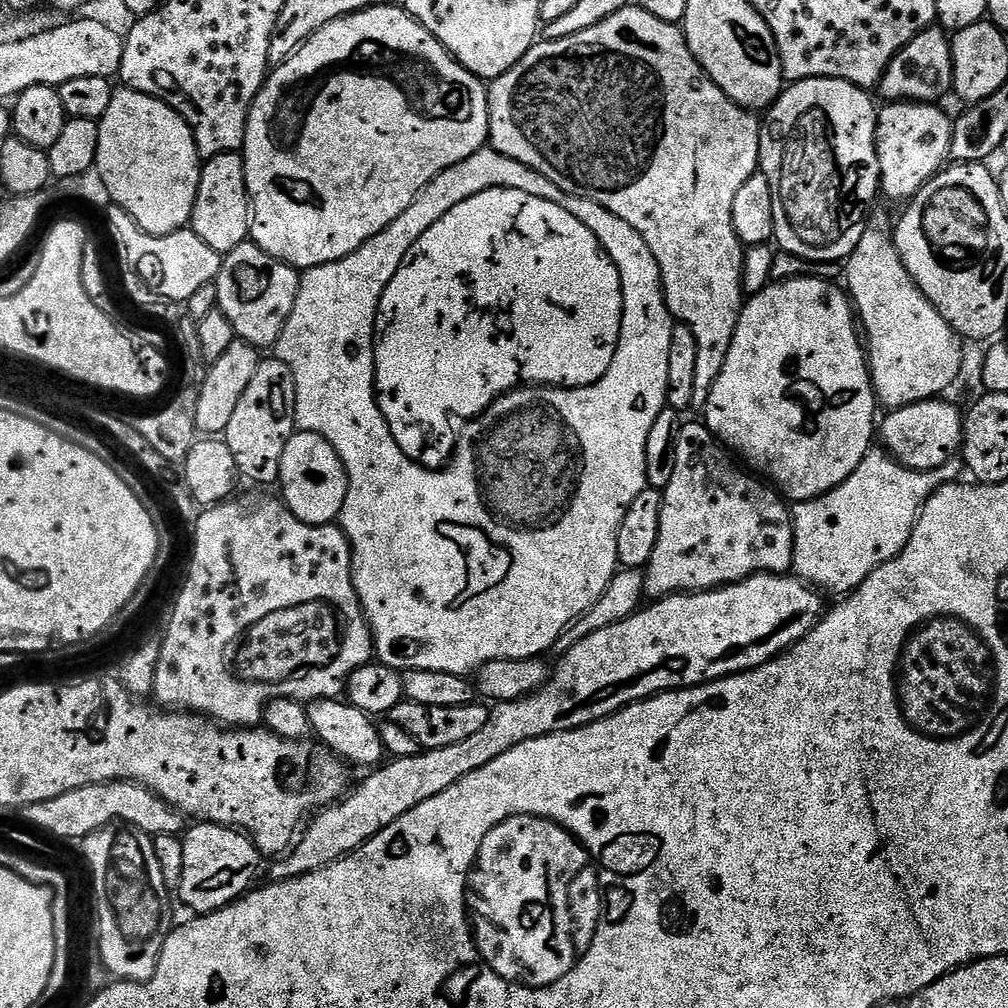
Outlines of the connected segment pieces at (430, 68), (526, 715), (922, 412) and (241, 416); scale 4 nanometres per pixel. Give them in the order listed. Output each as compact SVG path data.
M382 2L376 8L367 8L349 16L338 18L322 30L318 30L304 45L290 57L285 64L277 64L271 69L252 107L248 109L248 125L244 135L244 169L246 170L246 186L248 201L252 203L251 243L257 244L266 254L286 262L297 270L317 268L335 260L354 254L374 234L386 230L425 186L442 170L450 166L458 166L462 158L470 158L478 149L485 147L488 139L488 88L485 81L467 72L403 7L391 8L388 2Z
M759 572L757 576L747 576L737 584L725 584L722 588L712 588L708 592L666 596L652 602L649 608L641 607L635 616L614 622L614 626L606 626L606 630L598 630L582 638L582 642L559 657L557 664L560 665L551 669L550 679L544 687L523 696L521 700L497 703L489 711L486 726L482 726L478 734L466 738L466 742L429 748L410 758L392 758L369 771L365 775L368 777L364 784L357 788L355 785L343 799L319 809L307 821L309 824L308 829L307 824L303 829L304 837L302 832L291 851L273 863L277 864L272 868L271 879L289 880L295 876L305 876L307 872L325 868L336 860L343 860L351 852L357 852L383 828L402 818L402 814L414 810L414 806L442 794L442 790L454 786L454 782L466 778L466 774L494 762L494 758L502 758L506 750L514 750L514 746L522 742L537 740L555 732L569 732L606 718L636 700L646 700L650 696L657 696L659 692L670 692L673 688L693 688L696 684L708 684L712 680L721 680L724 676L749 672L751 668L770 662L775 656L783 656L824 615L826 603L824 604L823 598L825 599L817 589L805 584L795 575Z
M933 398L931 400L916 400L905 408L897 408L887 413L888 417L878 424L878 440L883 451L893 456L904 468L912 468L915 472L934 472L938 468L951 465L952 455L961 451L964 443L964 416L948 398Z
M275 358L261 359L250 386L242 393L234 415L230 417L230 426L222 434L230 454L234 454L234 466L241 477L253 480L256 484L275 485L280 479L282 450L290 442L296 427L296 387L294 374L286 362Z

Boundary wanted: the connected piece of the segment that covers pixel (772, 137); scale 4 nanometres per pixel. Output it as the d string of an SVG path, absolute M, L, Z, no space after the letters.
M814 78L813 80L797 80L795 82L789 83L787 87L783 89L780 93L780 97L775 100L774 103L770 105L770 107L763 113L762 123L760 125L760 163L758 165L758 170L764 177L766 178L766 182L770 182L770 194L774 198L774 240L778 245L780 243L779 251L781 253L789 252L792 256L797 256L800 260L813 260L816 264L828 264L831 260L840 260L840 262L847 261L848 256L855 252L857 246L860 244L860 239L862 238L862 234L864 233L864 225L866 223L866 217L869 215L870 209L873 207L872 199L875 196L878 196L878 193L881 191L880 187L880 170L879 170L879 160L878 154L875 150L875 128L876 128L876 117L877 117L877 105L872 105L872 100L867 91L863 88L859 88L858 86L854 86L850 82L846 82L845 80L831 80L830 78Z

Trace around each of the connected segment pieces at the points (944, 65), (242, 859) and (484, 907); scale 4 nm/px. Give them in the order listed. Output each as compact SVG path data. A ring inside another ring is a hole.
M933 26L931 28L927 28L926 30L922 30L920 33L911 40L903 50L891 61L888 63L888 68L884 72L884 76L880 79L880 83L878 85L878 92L881 92L885 97L883 98L885 101L921 101L921 102L940 102L940 99L943 98L944 95L949 95L952 92L952 41L950 39L949 33L945 31L945 29L939 26Z
M196 822L191 826L193 828L189 827L182 836L184 849L178 895L186 907L193 908L193 913L216 912L239 900L253 887L252 879L260 868L262 854L249 836L225 824Z
M508 816L502 822L498 822L498 826L494 826L494 830L490 830L490 834L486 834L486 838L482 838L482 846L478 850L476 863L473 864L470 873L470 908L475 915L477 912L482 919L489 920L496 927L480 929L477 927L474 932L476 948L483 960L494 970L494 974L501 976L509 984L523 984L526 988L551 988L554 982L558 982L563 976L570 974L570 970L576 965L578 953L584 953L590 946L596 928L600 925L602 900L601 897L584 896L583 890L572 880L556 879L566 875L567 872L584 872L587 870L588 864L590 868L590 857L584 849L584 845L575 836L571 836L561 824L541 816Z

